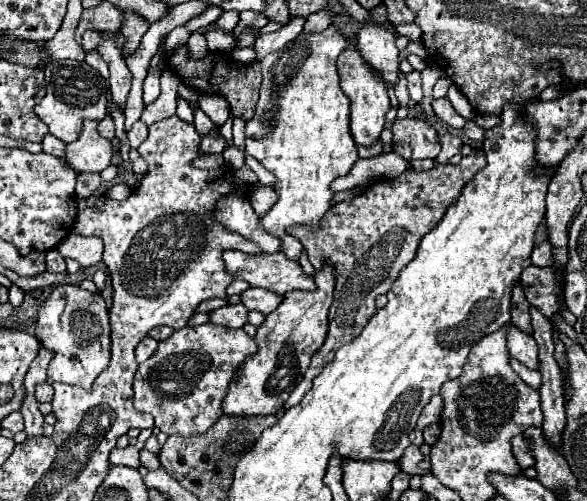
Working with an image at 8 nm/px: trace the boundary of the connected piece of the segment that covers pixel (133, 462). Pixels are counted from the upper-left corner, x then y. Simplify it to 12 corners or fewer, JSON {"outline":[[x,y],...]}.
{"outline":[[152,429],[140,432],[134,446],[115,448],[111,464],[139,468],[139,453]]}

